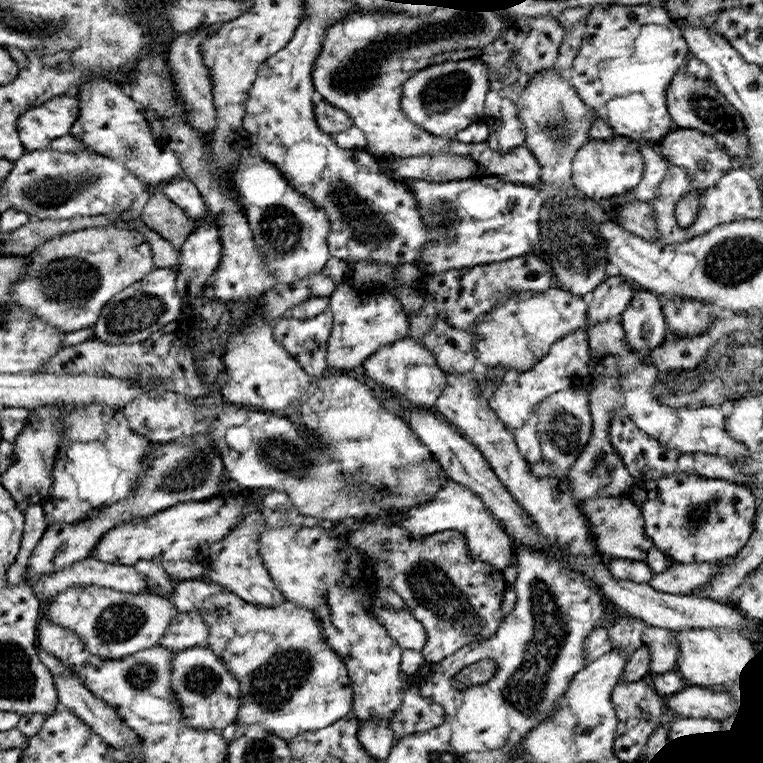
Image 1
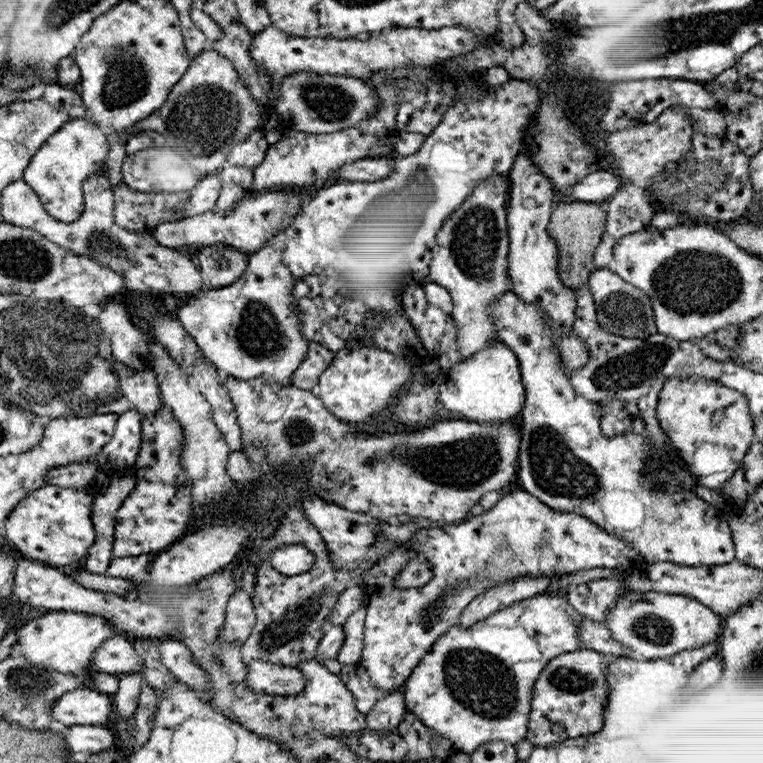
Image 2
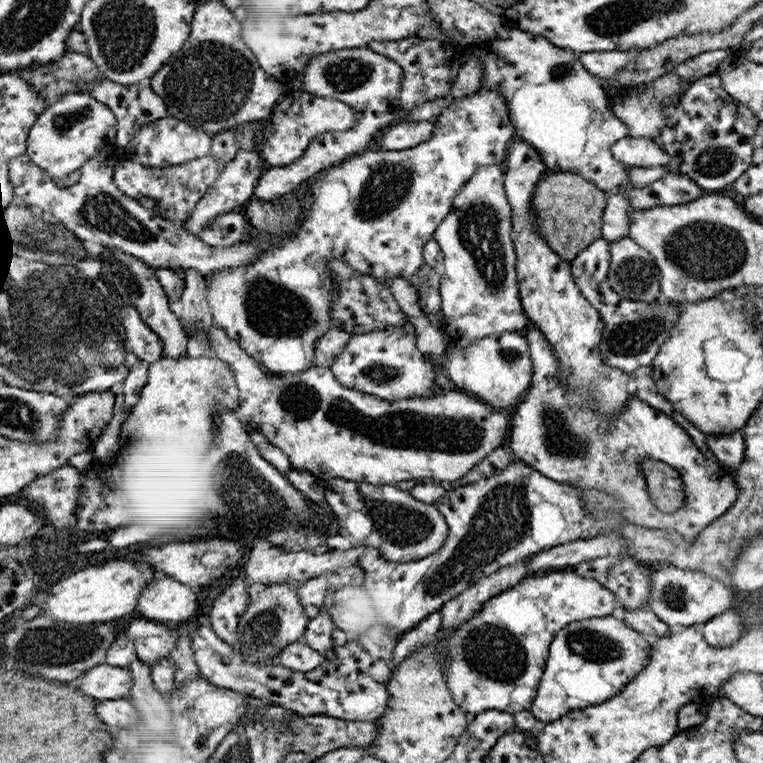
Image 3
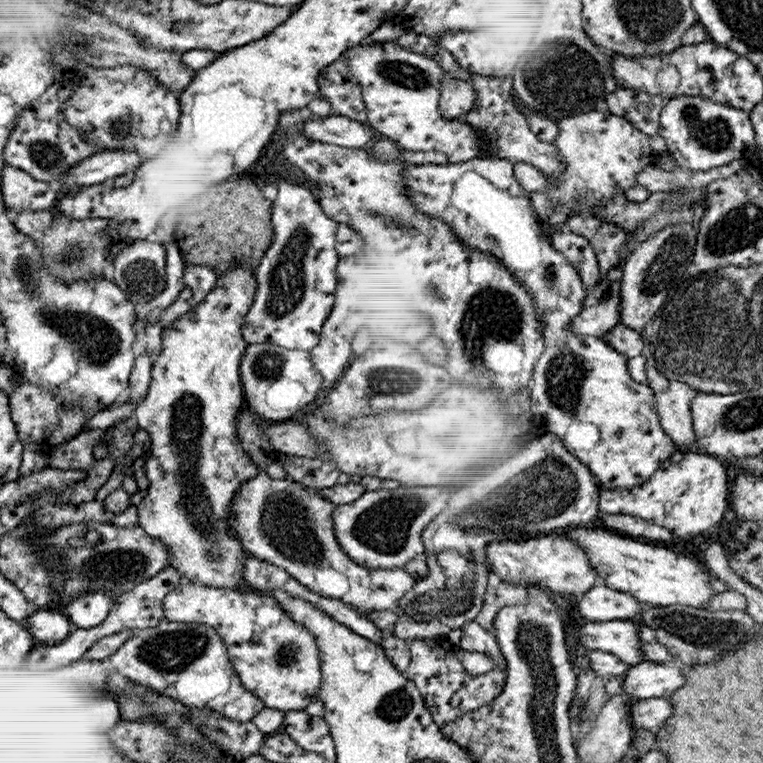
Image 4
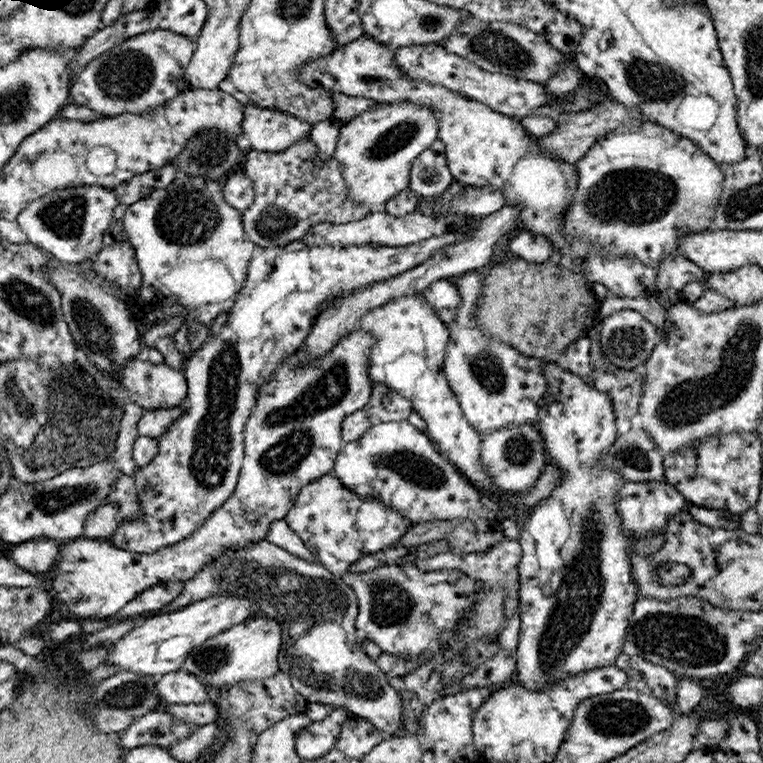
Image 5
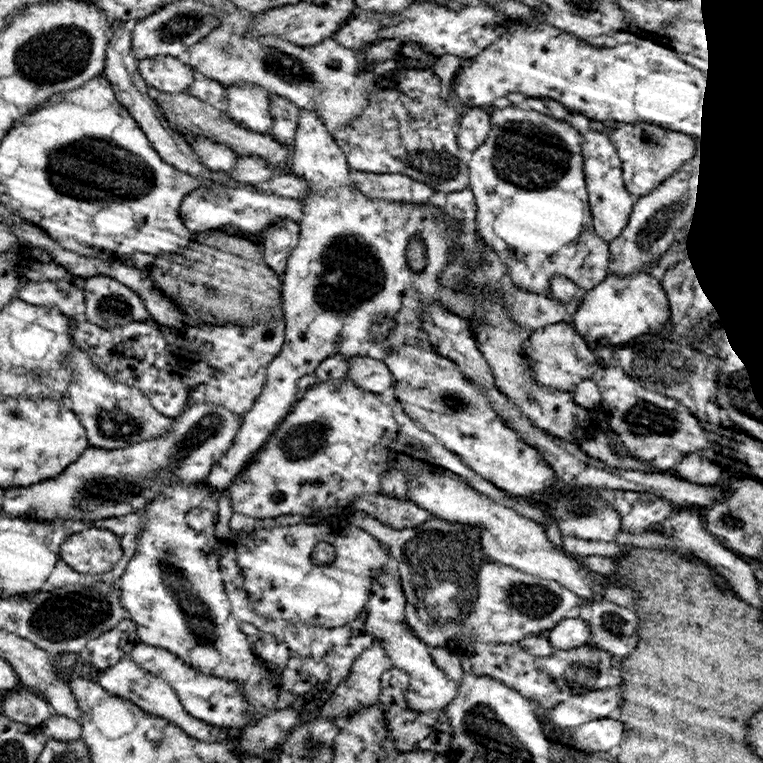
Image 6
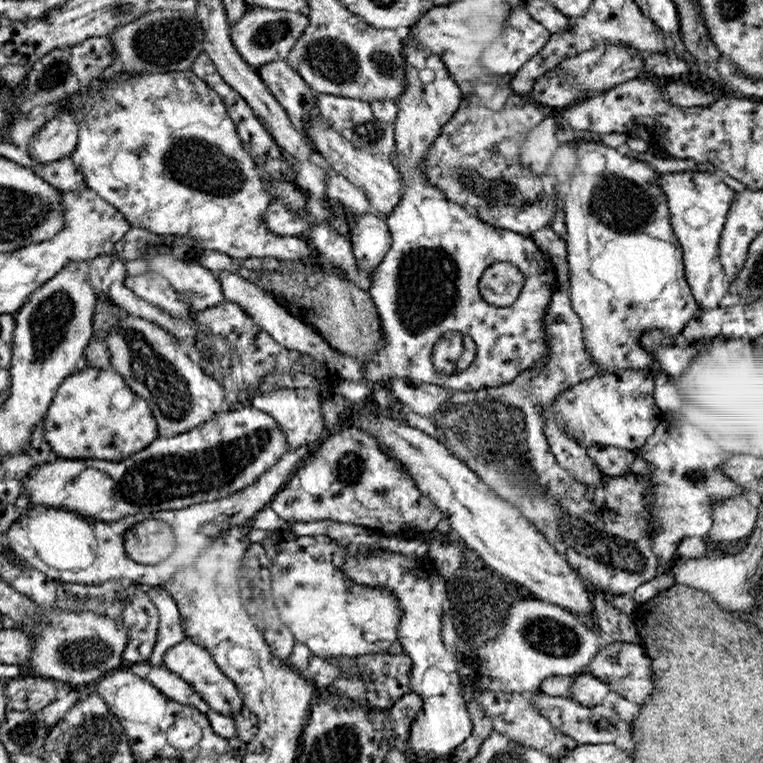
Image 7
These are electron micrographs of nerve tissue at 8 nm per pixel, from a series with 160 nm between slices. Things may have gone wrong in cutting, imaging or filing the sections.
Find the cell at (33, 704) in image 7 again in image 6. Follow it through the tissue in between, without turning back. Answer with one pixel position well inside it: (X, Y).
(24, 707)

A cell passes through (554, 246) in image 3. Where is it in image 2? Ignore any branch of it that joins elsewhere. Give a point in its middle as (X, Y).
(579, 228)

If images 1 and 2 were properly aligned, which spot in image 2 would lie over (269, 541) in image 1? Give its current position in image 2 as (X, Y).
(493, 541)

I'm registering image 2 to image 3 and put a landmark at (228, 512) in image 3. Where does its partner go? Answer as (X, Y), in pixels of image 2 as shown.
(217, 544)

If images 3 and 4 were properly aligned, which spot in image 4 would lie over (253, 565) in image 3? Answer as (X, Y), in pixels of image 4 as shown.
(527, 562)

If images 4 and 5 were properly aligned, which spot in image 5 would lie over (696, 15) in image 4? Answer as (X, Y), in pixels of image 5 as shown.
(76, 95)

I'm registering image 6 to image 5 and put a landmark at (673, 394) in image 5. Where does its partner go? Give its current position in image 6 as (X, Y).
(57, 369)

